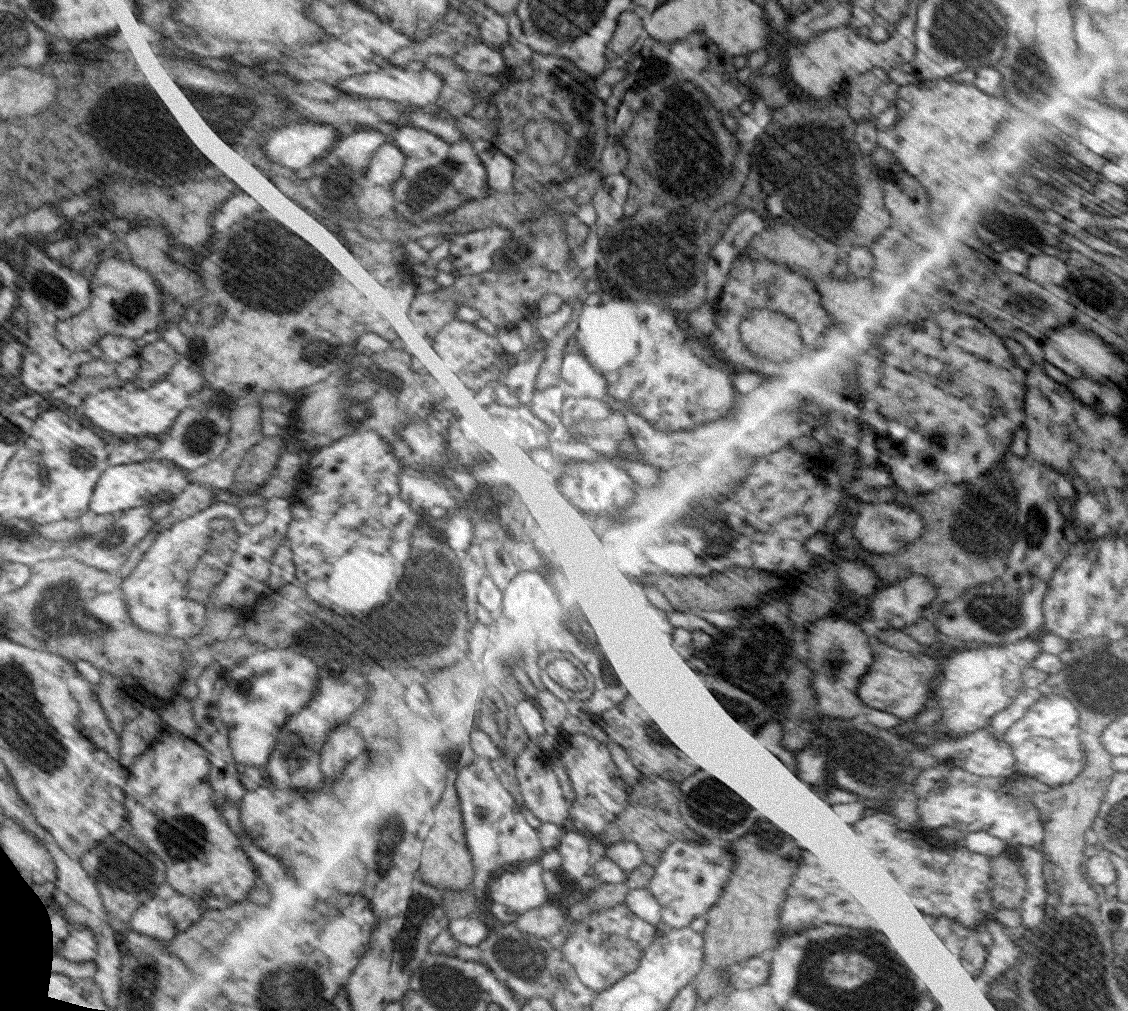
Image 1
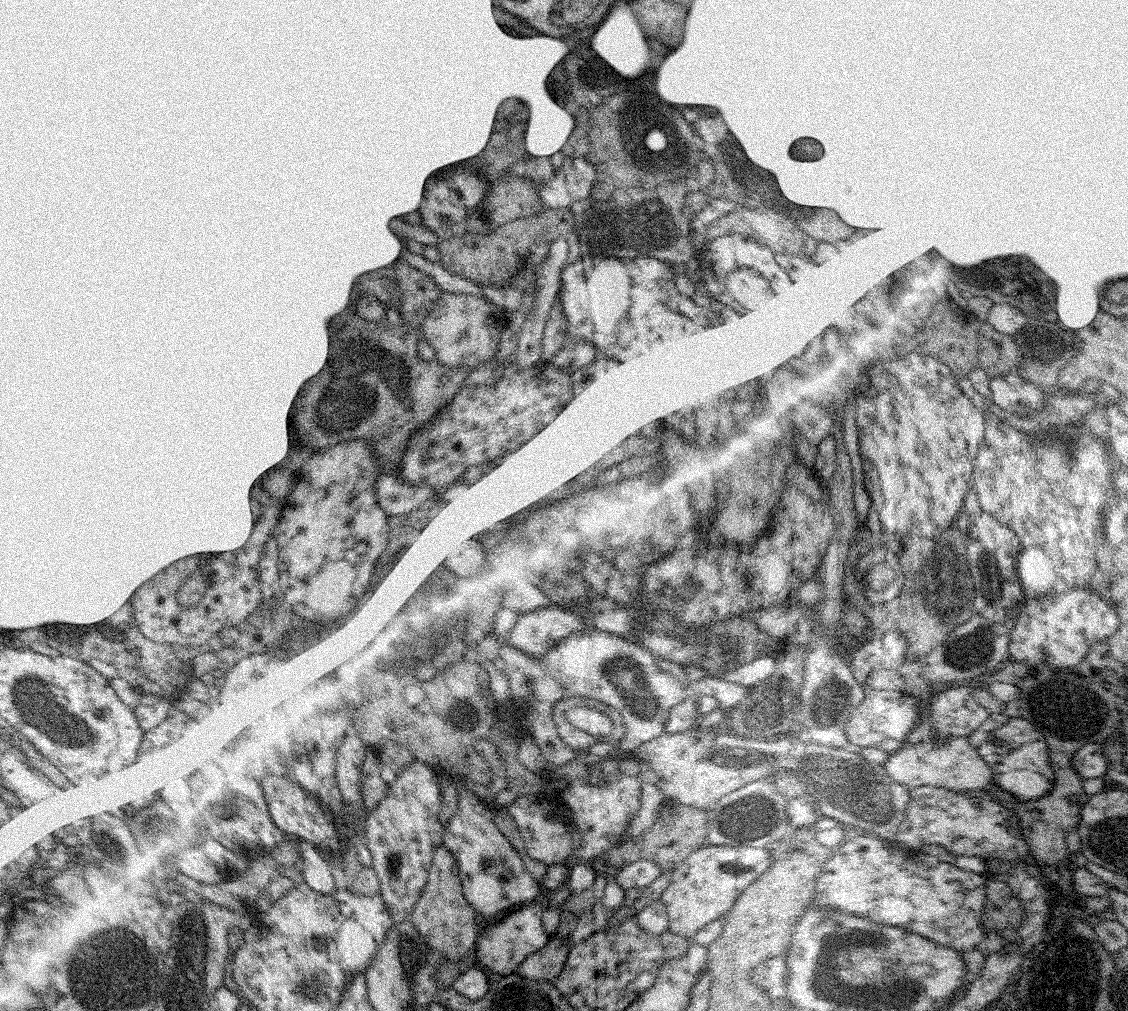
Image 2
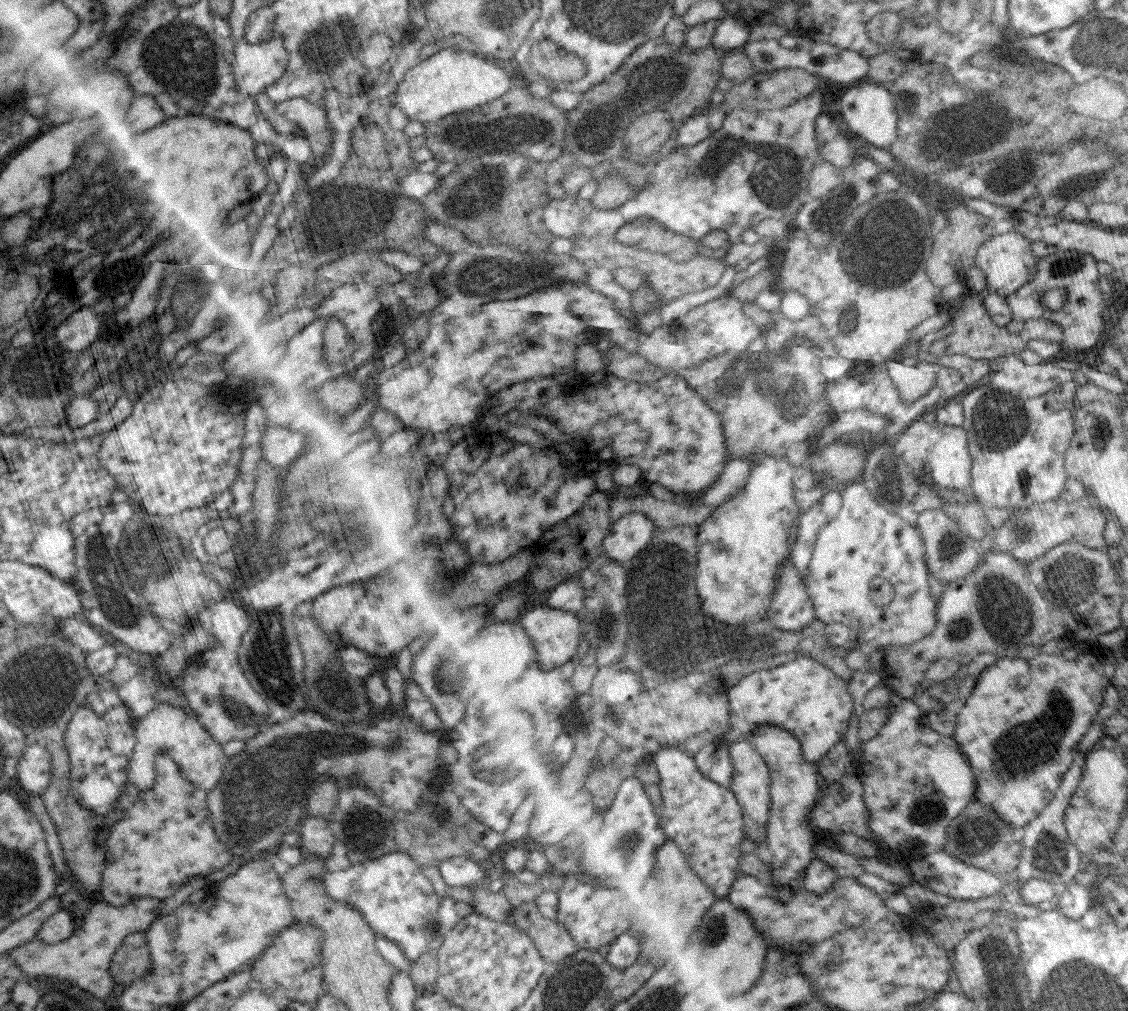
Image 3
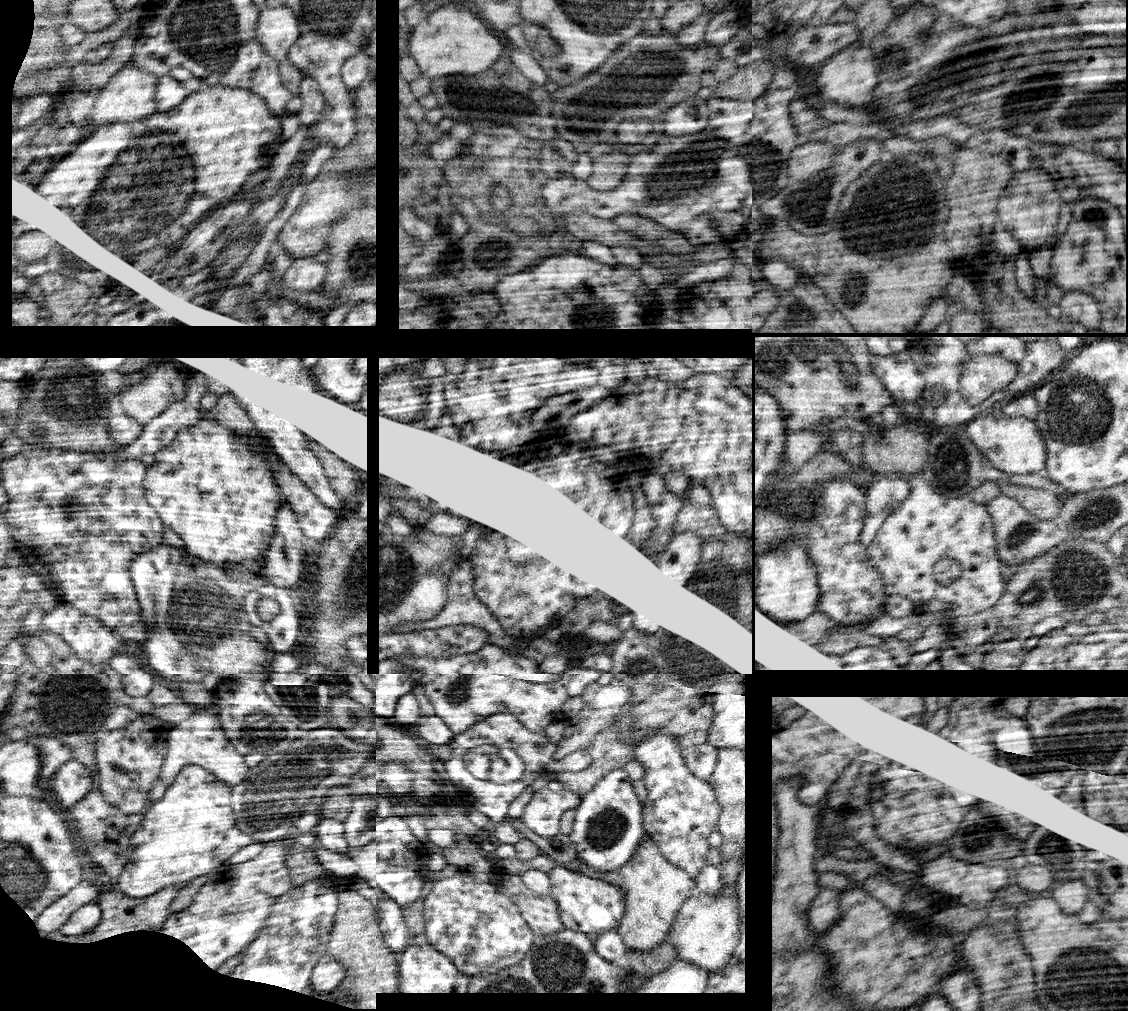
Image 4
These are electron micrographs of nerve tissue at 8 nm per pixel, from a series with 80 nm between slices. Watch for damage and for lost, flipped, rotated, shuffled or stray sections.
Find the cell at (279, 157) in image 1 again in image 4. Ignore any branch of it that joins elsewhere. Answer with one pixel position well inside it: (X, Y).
(848, 75)

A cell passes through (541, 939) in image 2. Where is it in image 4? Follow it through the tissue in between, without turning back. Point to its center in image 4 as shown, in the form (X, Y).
(582, 902)

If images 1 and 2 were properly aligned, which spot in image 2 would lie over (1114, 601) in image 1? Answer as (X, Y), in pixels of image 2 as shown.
(1069, 639)

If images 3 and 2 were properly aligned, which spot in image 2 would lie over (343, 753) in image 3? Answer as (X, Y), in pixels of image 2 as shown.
(761, 763)

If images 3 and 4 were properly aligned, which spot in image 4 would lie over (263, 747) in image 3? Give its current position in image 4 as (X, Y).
(284, 757)

